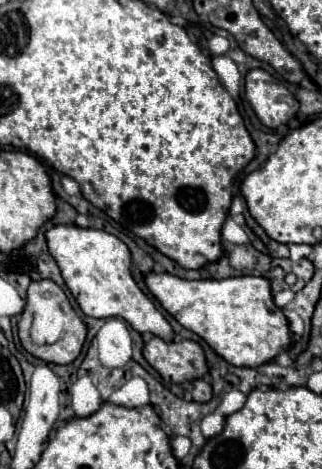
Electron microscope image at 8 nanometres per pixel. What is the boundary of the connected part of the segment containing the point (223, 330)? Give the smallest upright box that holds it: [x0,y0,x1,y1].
[145,272,291,366]

